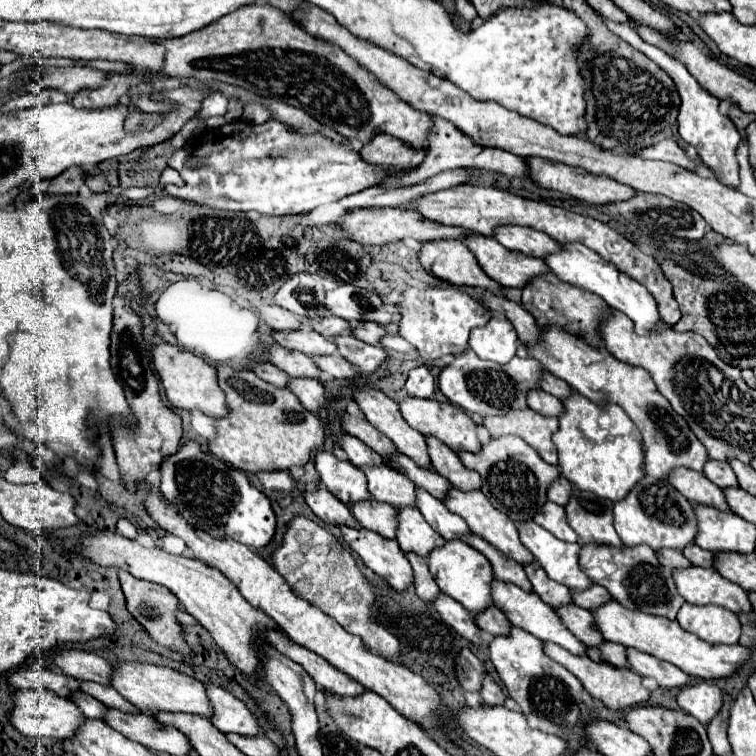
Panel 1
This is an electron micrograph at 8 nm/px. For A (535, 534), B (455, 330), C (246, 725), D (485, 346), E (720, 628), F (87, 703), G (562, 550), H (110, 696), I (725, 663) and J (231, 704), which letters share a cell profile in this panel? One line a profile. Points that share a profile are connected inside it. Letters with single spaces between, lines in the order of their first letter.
A G
B
C J
D
E
F
H
I

